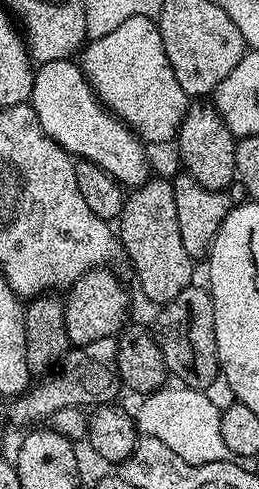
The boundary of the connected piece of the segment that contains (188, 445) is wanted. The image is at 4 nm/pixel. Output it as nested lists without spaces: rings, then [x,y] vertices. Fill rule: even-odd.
[[[166,387],[157,392],[148,394],[145,401],[135,412],[137,432],[148,435],[167,443],[179,459],[189,465],[202,465],[216,461],[230,460],[231,454],[227,451],[227,443],[223,443],[223,434],[219,431],[221,409],[208,396],[208,392],[188,387]]]

